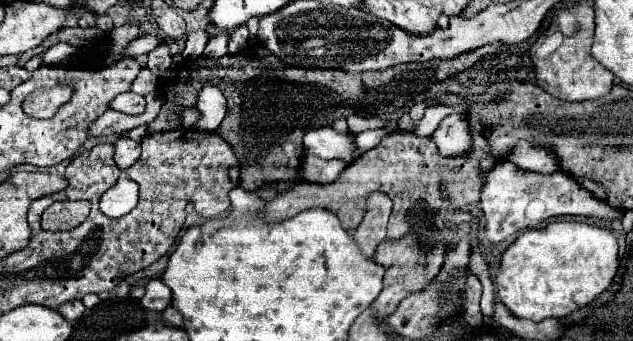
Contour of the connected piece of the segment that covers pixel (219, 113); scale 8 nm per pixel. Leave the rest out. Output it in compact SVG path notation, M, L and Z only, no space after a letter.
M204 87L198 93L196 107L202 115L200 121L196 123L196 129L216 131L222 119L226 117L226 97L220 93L218 87Z

